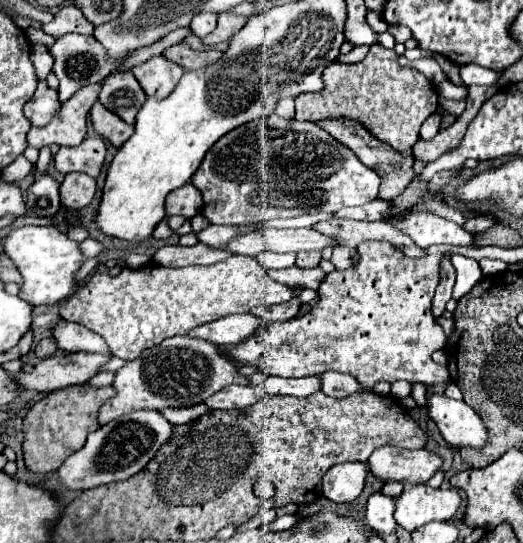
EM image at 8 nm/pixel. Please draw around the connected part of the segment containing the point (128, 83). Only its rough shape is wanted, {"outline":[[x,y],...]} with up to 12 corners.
{"outline":[[131,72],[101,82],[99,102],[127,124],[145,102]]}

